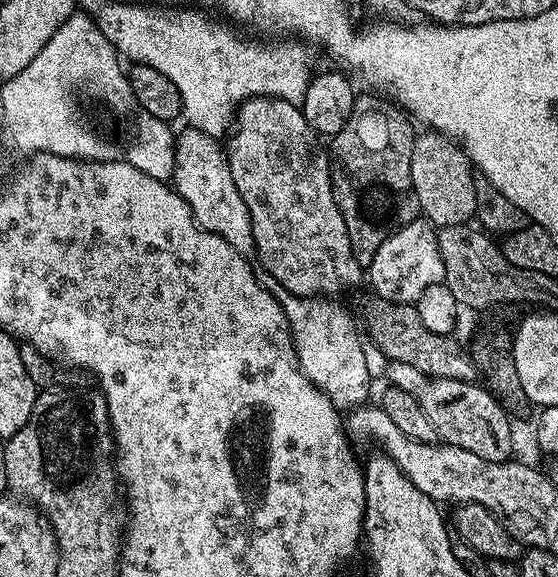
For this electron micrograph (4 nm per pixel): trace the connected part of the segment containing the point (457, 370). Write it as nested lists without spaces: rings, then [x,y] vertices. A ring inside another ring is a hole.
[[[376,299],[375,304],[367,308],[367,332],[371,340],[387,355],[388,361],[396,360],[413,366],[417,374],[424,372],[427,378],[449,378],[450,380],[476,379],[475,363],[471,361],[471,353],[454,340],[454,335],[434,333],[423,322],[414,303],[391,304],[389,301]]]

